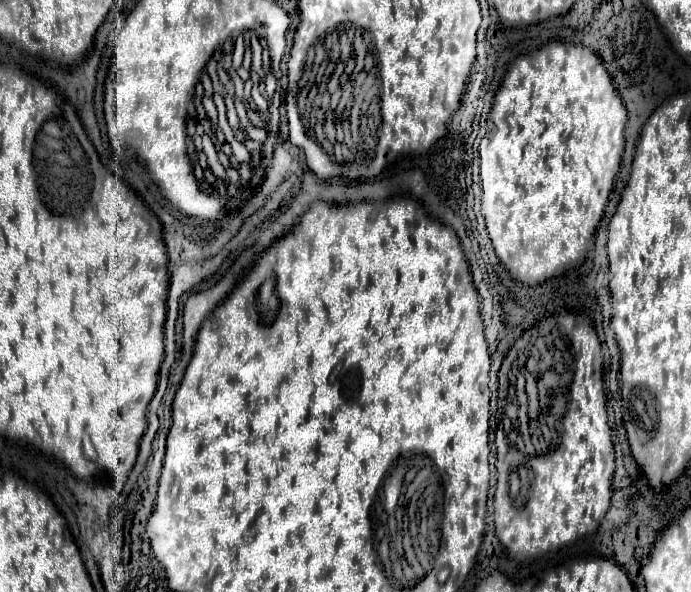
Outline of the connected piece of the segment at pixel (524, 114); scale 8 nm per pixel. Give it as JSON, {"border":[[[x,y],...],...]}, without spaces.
{"border":[[[550,41],[520,55],[497,90],[487,134],[481,142],[481,210],[495,254],[509,276],[535,286],[585,262],[599,220],[607,208],[625,148],[627,110],[601,58],[583,44]]]}

